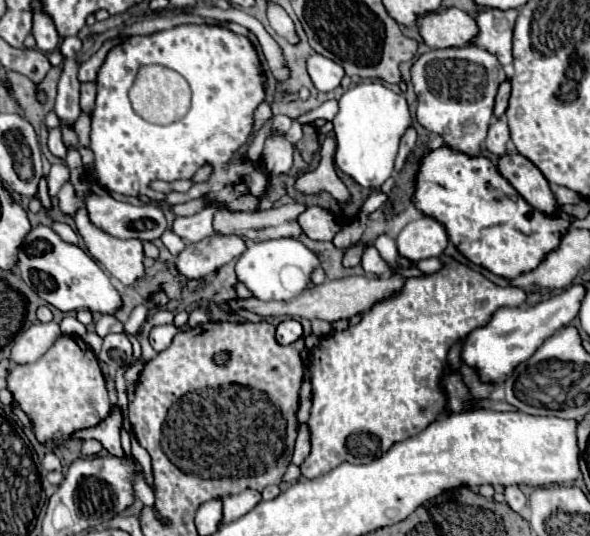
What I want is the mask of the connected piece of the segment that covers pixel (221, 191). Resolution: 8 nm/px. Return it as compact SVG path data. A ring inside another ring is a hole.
M176 25L146 37L128 37L126 43L108 53L98 71L98 95L92 109L90 133L94 169L84 173L86 181L96 181L108 193L162 199L164 195L150 187L152 181L192 179L204 163L210 163L214 175L208 183L192 185L186 193L170 193L168 203L180 205L206 195L208 205L218 205L230 213L258 211L258 203L268 189L268 175L262 161L238 157L236 151L252 135L254 109L258 107L258 98L266 97L265 88L266 77L260 71L252 43L228 29L216 25ZM142 65L184 69L184 79L192 89L192 107L184 119L174 125L154 125L132 109L128 89L118 85L118 69L140 69Z

